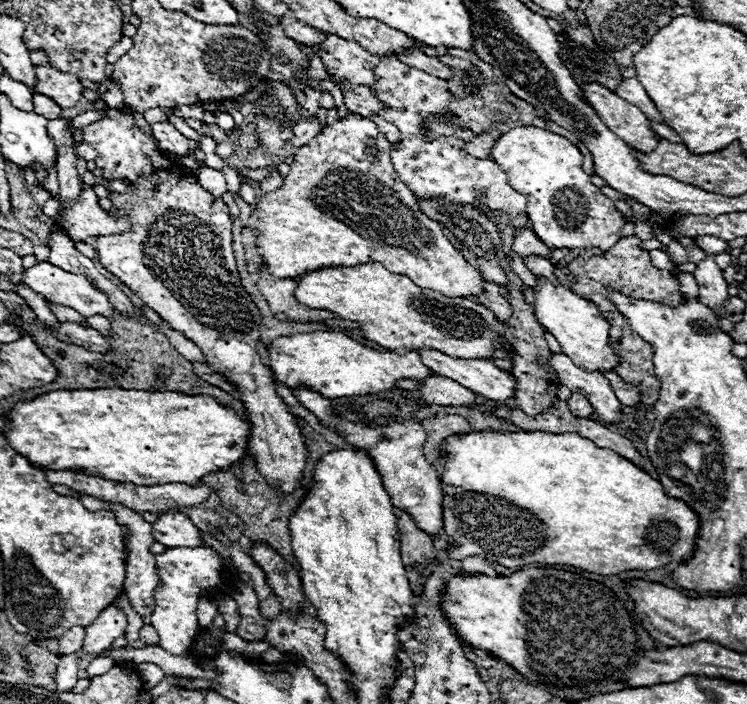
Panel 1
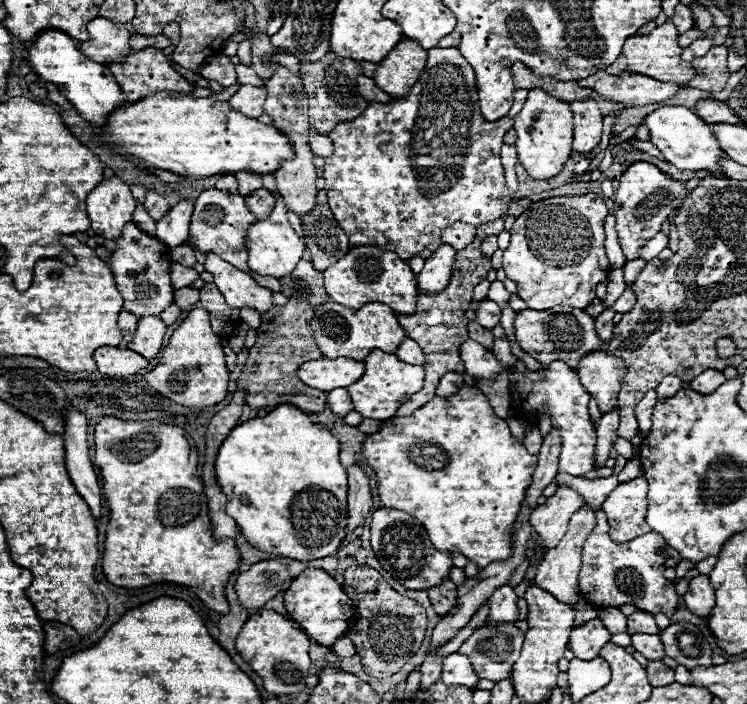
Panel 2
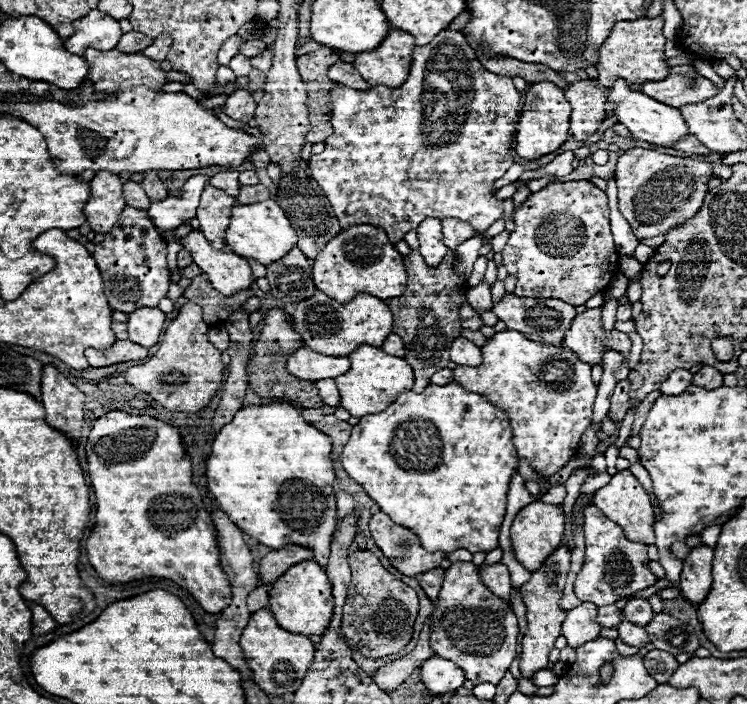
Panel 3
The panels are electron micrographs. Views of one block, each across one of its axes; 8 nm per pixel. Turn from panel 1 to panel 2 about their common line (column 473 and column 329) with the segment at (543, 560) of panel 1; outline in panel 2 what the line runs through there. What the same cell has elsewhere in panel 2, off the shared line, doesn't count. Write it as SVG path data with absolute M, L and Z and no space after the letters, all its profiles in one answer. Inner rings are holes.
M282 404L264 418L252 418L232 428L216 456L216 480L226 494L226 512L236 520L246 540L262 552L292 560L316 560L338 552L346 528L346 470L340 464L340 442L330 430L310 422L296 406Z

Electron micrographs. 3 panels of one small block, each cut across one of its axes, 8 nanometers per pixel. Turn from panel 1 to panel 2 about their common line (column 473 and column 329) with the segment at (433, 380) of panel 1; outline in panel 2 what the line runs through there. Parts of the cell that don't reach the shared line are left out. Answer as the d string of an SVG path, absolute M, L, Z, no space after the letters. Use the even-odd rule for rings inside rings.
M336 388L336 390L328 392L328 406L334 414L344 418L352 410L352 400L350 400L346 388Z

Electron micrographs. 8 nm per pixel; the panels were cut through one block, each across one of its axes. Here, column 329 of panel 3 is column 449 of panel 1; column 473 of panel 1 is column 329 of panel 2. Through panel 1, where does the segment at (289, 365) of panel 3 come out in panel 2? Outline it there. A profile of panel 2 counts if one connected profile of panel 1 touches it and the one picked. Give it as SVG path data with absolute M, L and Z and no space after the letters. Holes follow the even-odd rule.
M320 358L304 362L298 368L298 378L310 386L324 392L334 388L346 388L354 384L364 374L364 362L350 358Z

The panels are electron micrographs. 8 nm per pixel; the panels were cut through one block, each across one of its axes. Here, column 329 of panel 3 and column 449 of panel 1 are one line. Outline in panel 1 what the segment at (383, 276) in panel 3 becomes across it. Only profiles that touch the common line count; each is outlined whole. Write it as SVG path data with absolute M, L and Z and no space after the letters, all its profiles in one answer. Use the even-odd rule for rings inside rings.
M348 112L340 120L324 126L320 136L296 152L296 162L290 166L290 174L284 178L282 188L264 194L252 212L258 222L258 256L272 276L294 278L322 266L380 262L384 268L404 274L418 286L442 292L444 296L470 298L482 292L482 274L450 244L450 240L442 234L440 224L420 212L412 190L392 168L390 150L392 142L386 140L372 120L356 112Z

